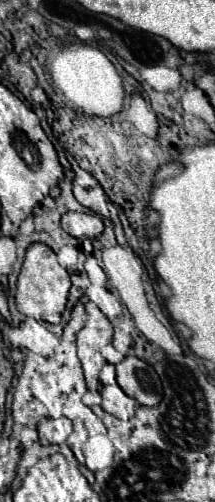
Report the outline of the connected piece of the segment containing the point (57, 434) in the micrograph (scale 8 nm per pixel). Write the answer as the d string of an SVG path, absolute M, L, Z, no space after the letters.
M67 417L59 419L43 419L37 427L39 431L39 443L51 445L51 443L63 443L71 433L71 421Z

